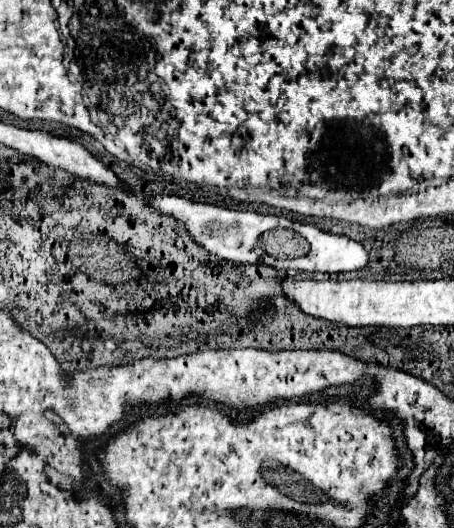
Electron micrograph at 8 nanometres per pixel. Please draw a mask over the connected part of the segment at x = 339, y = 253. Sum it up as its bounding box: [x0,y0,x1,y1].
[273,221,367,273]

